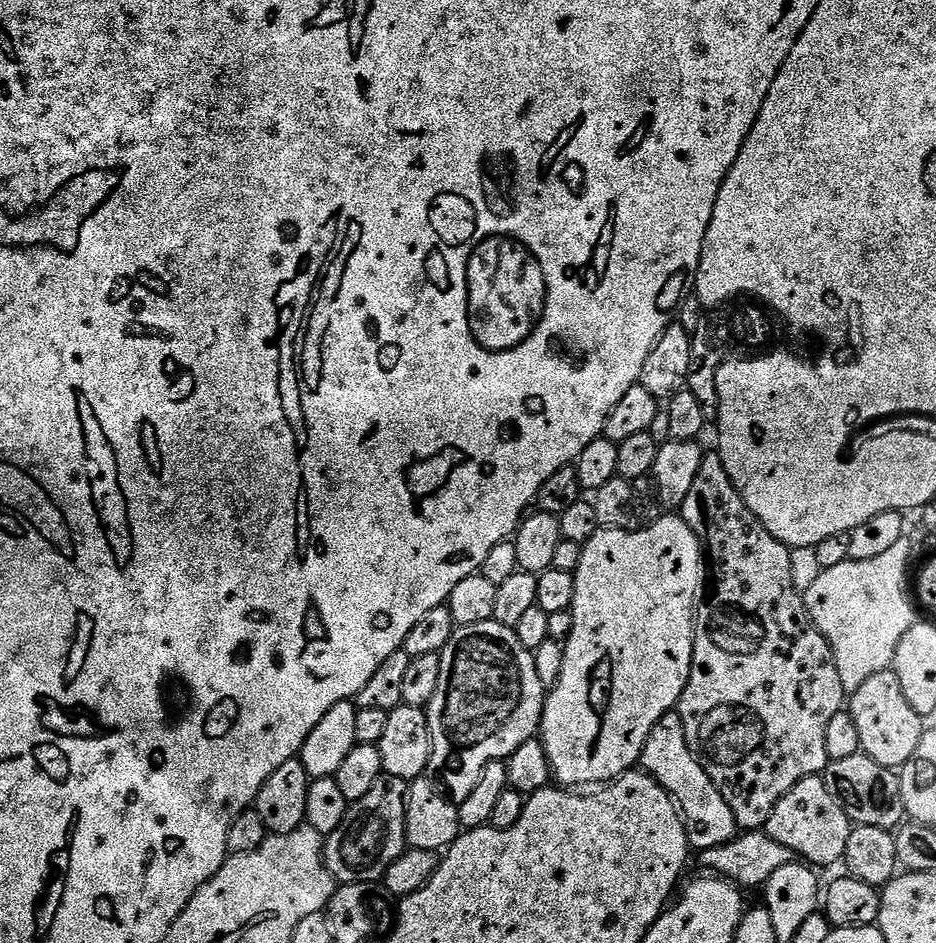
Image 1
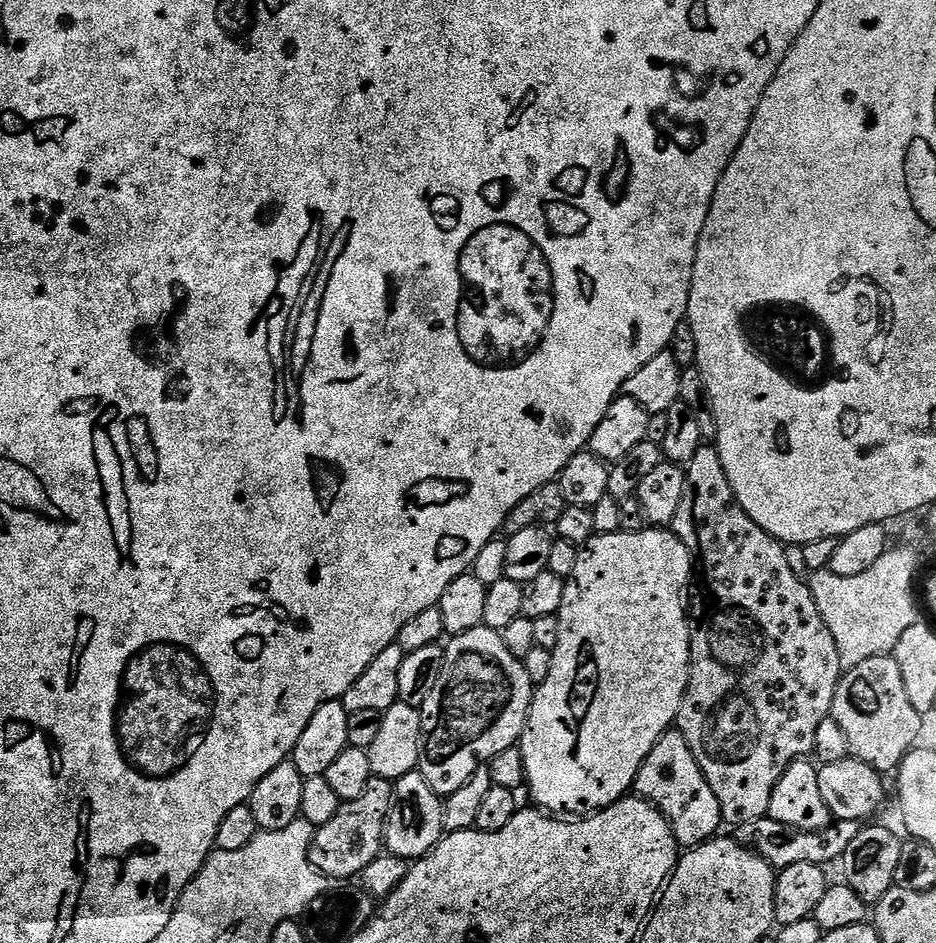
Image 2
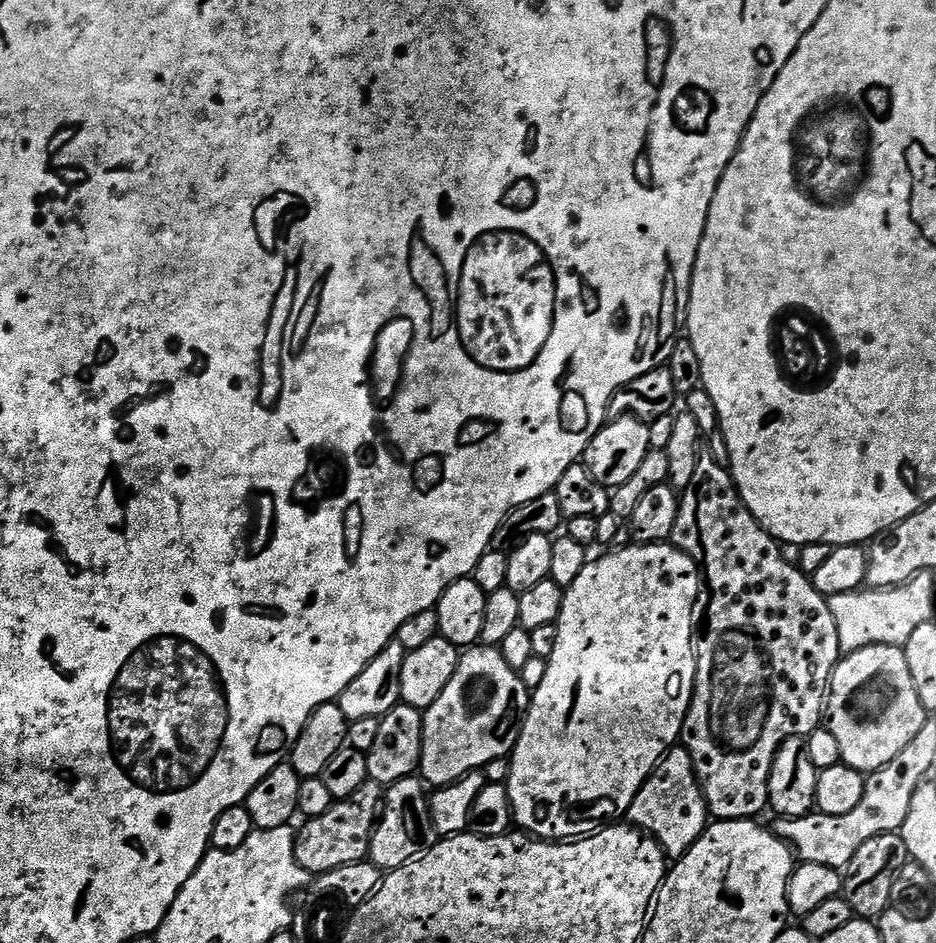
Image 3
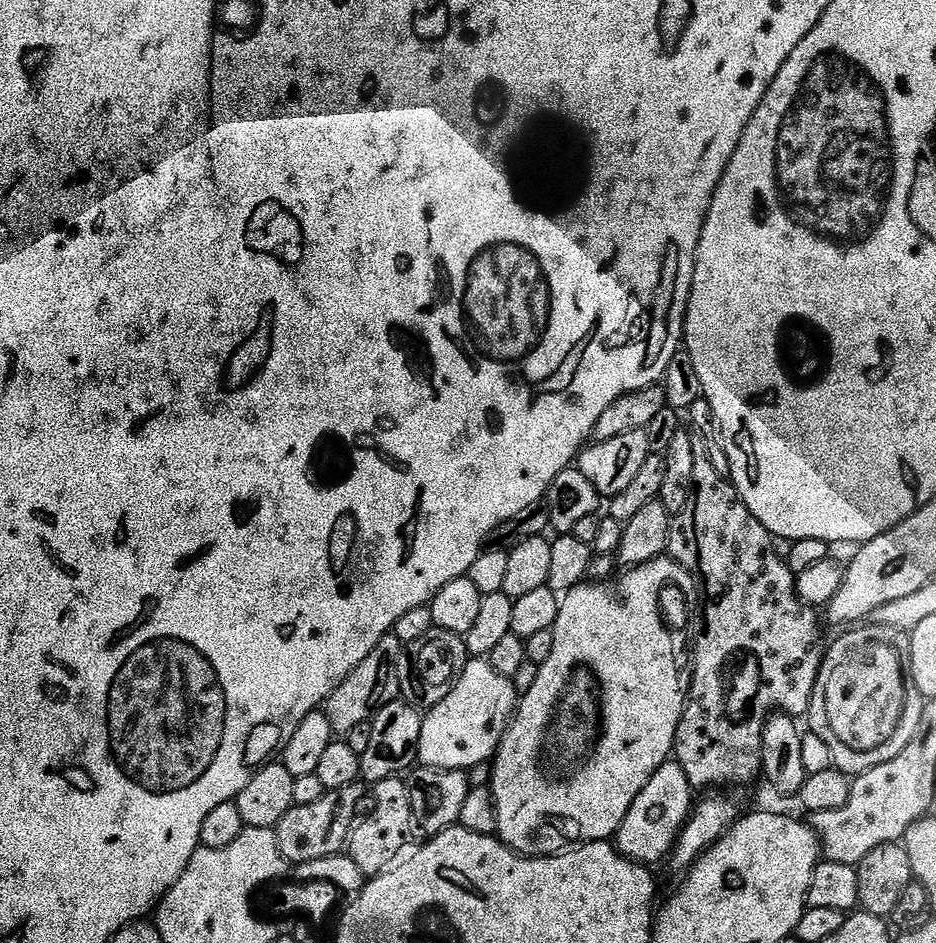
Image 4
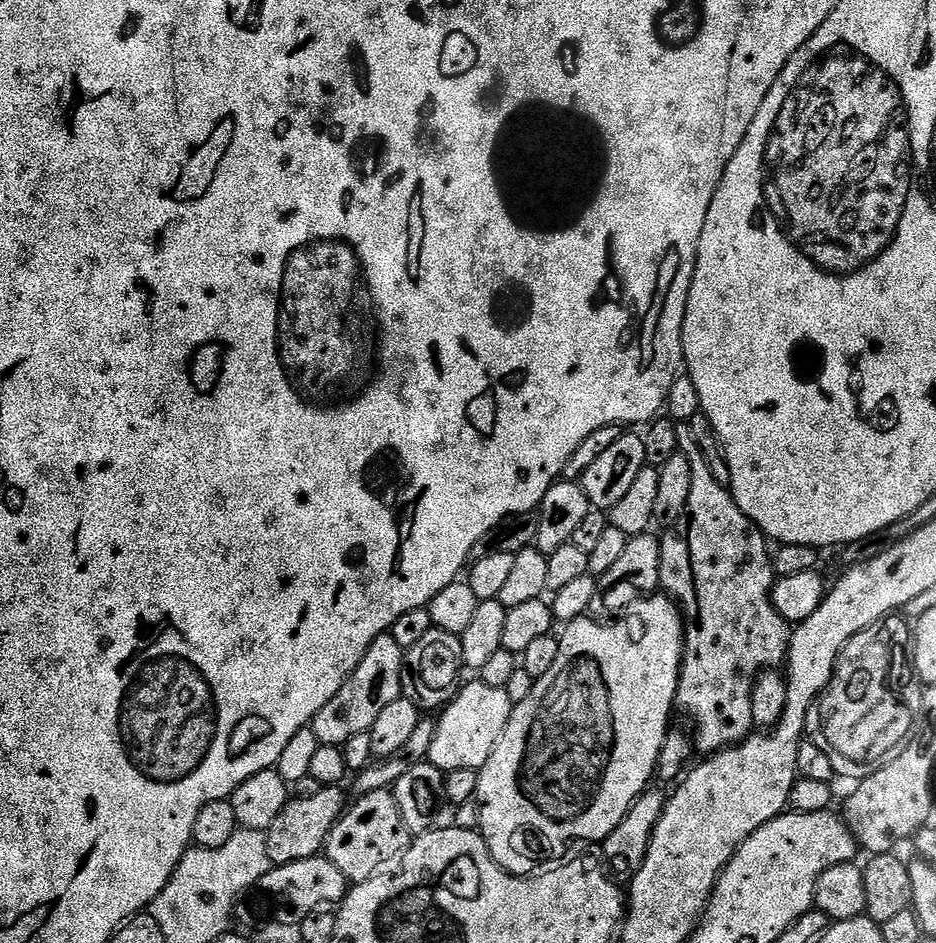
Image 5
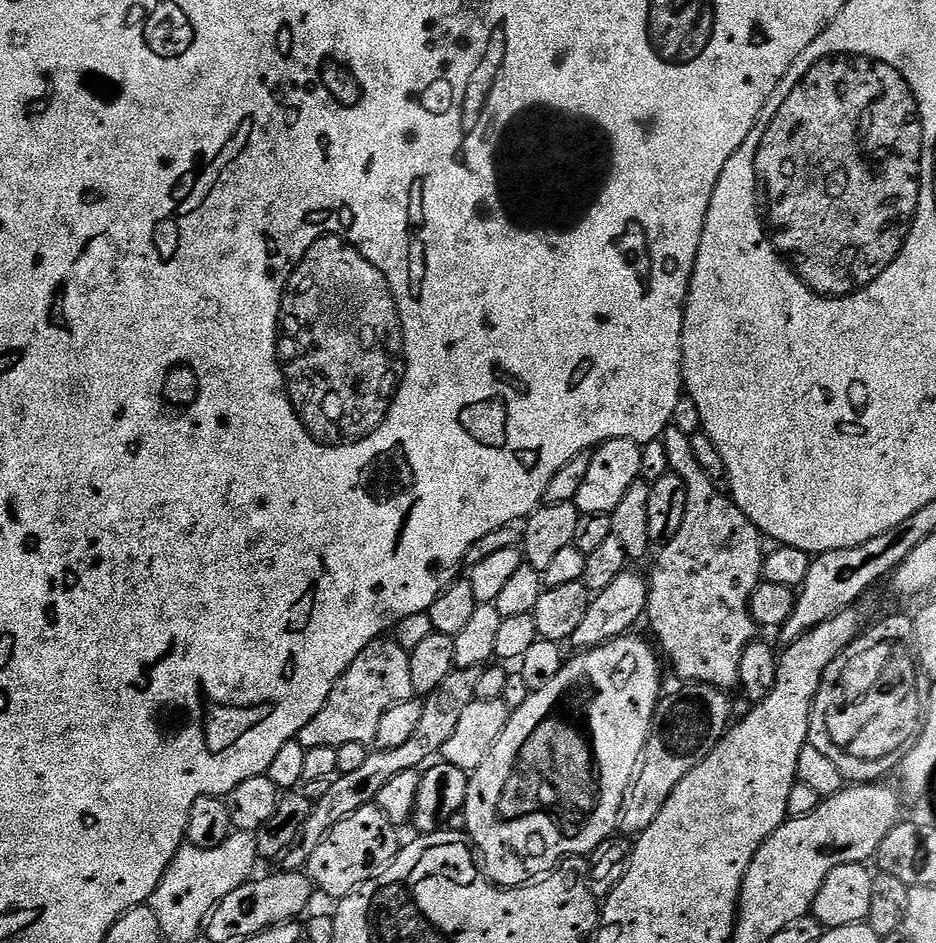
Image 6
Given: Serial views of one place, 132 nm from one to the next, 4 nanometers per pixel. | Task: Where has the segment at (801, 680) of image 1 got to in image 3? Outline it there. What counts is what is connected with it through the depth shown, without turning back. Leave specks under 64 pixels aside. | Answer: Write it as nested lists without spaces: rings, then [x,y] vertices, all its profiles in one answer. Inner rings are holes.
[[[701,451],[698,458],[698,467],[694,475],[690,477],[690,486],[682,490],[680,496],[680,509],[678,518],[674,522],[671,543],[687,552],[697,568],[702,573],[706,592],[712,597],[708,600],[708,625],[704,633],[699,633],[696,645],[696,685],[692,688],[692,701],[688,707],[688,713],[684,719],[682,733],[682,746],[692,756],[696,777],[700,783],[702,794],[708,803],[709,813],[716,820],[751,820],[759,817],[763,808],[769,807],[768,779],[774,766],[774,758],[782,746],[791,736],[807,737],[815,728],[821,727],[824,718],[824,706],[828,698],[828,683],[832,677],[832,671],[841,658],[840,643],[838,642],[838,625],[834,623],[834,614],[830,614],[828,597],[820,593],[809,577],[800,571],[799,567],[790,565],[782,558],[782,545],[773,538],[763,526],[750,514],[746,502],[742,502],[740,491],[736,483],[732,481],[731,471],[721,461],[712,457],[711,451]]]

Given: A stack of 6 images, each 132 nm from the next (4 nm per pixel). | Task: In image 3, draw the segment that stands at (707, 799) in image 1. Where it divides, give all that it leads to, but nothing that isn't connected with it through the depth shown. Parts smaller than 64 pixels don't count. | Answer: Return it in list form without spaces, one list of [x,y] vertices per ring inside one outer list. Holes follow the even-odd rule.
[[[683,746],[669,748],[658,766],[654,766],[642,790],[638,790],[626,820],[632,827],[642,829],[656,839],[665,857],[672,862],[681,860],[686,850],[690,850],[690,846],[702,838],[710,823],[708,803],[700,789],[692,756]]]

